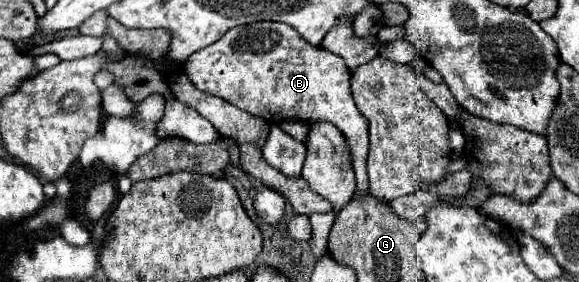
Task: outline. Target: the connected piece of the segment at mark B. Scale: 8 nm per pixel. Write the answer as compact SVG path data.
M258 21L240 25L216 43L190 55L188 63L184 63L184 73L200 91L222 97L250 115L266 119L270 125L288 119L300 119L304 123L328 119L346 135L350 145L356 171L354 197L364 197L368 193L368 121L354 105L348 89L348 67L340 55L310 45L286 23Z

